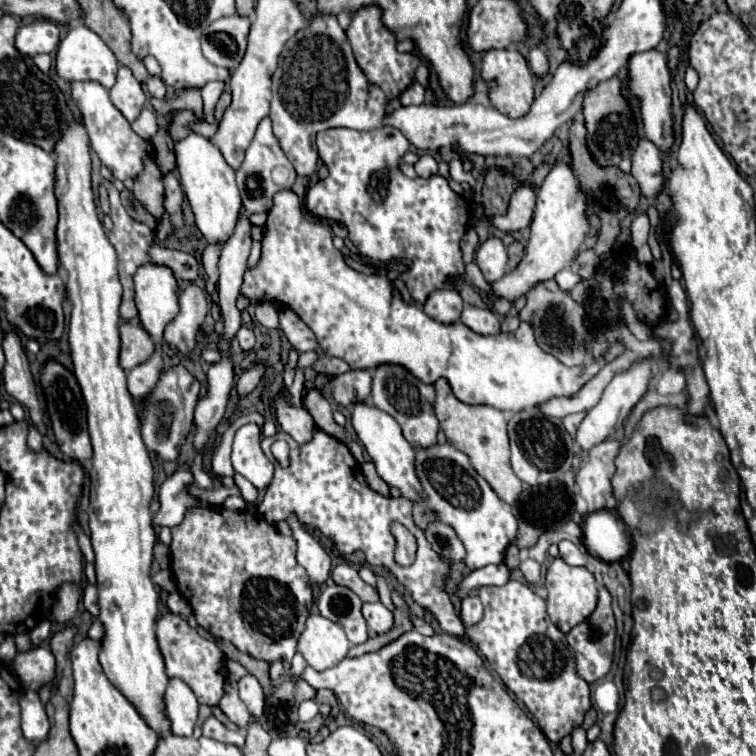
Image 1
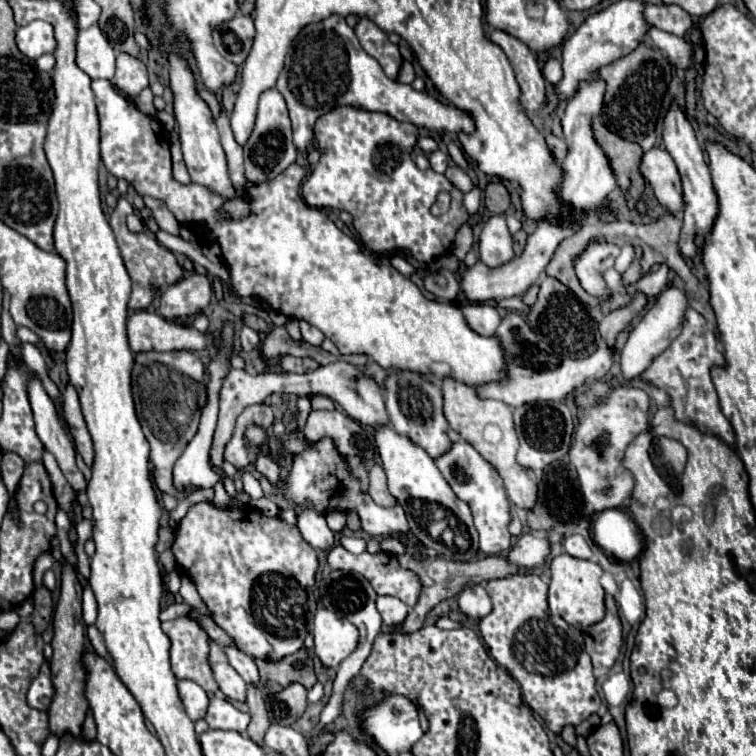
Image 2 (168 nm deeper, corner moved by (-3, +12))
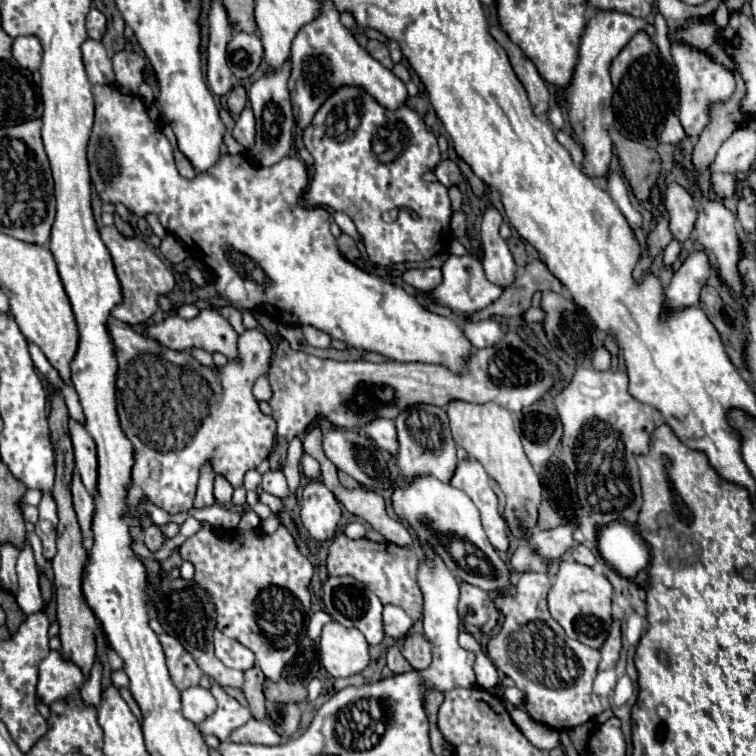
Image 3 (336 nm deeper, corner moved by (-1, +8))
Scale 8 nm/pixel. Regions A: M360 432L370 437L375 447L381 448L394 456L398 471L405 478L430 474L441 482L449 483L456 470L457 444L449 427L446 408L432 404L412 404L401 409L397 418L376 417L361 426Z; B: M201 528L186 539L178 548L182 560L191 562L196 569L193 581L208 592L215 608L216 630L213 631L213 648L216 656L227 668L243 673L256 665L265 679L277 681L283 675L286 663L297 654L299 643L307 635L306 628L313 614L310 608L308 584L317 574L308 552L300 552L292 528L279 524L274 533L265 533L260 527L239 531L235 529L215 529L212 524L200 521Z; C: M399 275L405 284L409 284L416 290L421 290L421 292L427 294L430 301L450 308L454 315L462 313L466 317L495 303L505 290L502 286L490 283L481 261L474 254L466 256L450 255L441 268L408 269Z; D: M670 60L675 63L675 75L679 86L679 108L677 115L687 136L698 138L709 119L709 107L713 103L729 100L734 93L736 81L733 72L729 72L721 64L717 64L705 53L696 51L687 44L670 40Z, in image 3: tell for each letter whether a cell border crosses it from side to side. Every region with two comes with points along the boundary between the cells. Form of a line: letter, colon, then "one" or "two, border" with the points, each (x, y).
A: two, border (394, 420), (396, 430), (396, 452), (394, 456)
B: two, border (216, 630), (218, 629), (247, 647), (253, 654), (255, 664)
C: two, border (441, 268), (441, 282), (427, 294)
D: one

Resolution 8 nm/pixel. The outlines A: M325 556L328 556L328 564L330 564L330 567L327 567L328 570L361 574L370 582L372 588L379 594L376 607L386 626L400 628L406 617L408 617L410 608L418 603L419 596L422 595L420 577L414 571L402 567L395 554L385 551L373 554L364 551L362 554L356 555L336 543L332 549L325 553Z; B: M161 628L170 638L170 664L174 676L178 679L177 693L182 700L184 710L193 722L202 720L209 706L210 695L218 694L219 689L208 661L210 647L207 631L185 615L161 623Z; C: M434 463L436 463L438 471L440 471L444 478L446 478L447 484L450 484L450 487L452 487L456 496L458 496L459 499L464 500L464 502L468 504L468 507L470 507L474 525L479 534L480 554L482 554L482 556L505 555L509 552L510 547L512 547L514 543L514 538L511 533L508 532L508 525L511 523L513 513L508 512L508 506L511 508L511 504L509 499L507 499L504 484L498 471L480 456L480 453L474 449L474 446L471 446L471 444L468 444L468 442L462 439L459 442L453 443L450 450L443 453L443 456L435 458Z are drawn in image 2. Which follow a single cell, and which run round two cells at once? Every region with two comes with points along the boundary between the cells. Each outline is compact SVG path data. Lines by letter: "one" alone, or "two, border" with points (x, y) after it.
A: two, border (379, 596), (394, 595), (410, 607)
B: two, border (178, 680), (182, 678), (192, 679), (210, 694)
C: one

